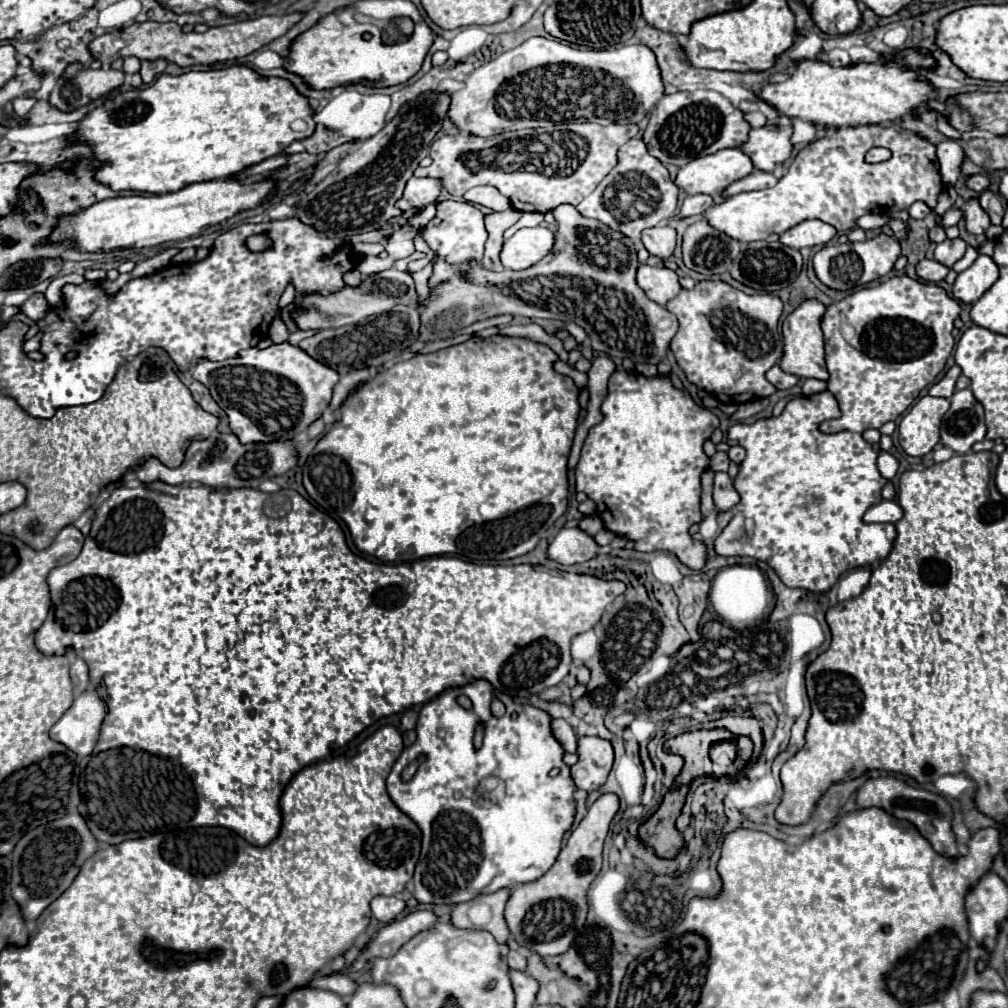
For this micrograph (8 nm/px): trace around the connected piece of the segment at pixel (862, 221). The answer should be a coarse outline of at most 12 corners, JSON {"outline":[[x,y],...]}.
{"outline":[[862,215],[856,225],[862,229],[880,229],[888,223],[888,217]]}

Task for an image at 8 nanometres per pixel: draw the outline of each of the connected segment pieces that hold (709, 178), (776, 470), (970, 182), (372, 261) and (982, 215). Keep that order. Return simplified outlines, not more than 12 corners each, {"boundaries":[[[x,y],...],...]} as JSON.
{"boundaries":[[[720,149],[680,167],[688,195],[714,195],[752,171],[740,149]],[[830,391],[732,425],[722,557],[828,591],[884,561],[878,453]],[[968,175],[966,187],[980,193],[988,187],[988,177]],[[360,257],[360,273],[378,273],[394,267],[394,259]],[[978,197],[964,203],[968,233],[982,235],[990,227]]]}

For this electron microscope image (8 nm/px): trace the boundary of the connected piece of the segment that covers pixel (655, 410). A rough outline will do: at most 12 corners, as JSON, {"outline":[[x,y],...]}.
{"outline":[[616,371],[576,491],[638,551],[702,569],[718,417]]}

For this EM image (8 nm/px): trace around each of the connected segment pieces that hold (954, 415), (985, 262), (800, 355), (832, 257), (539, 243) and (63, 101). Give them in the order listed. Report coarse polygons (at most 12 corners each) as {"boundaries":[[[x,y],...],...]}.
{"boundaries":[[[970,389],[950,397],[940,427],[964,455],[986,435],[984,407]],[[988,255],[958,273],[954,299],[974,303],[998,279]],[[816,299],[784,321],[778,367],[796,377],[828,379]],[[890,235],[828,243],[814,253],[818,279],[856,291],[900,257]],[[542,225],[518,229],[504,241],[506,269],[526,269],[554,247]],[[70,63],[50,103],[72,111],[120,87],[122,69]]]}

